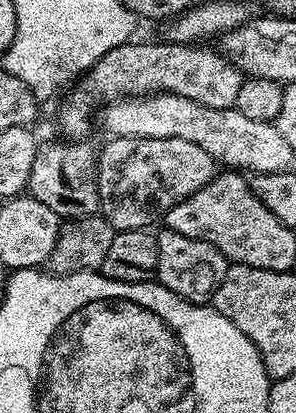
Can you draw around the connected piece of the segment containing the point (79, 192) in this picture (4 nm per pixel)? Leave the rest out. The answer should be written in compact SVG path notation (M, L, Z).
M59 140L48 142L37 149L34 168L30 168L27 193L38 204L46 204L61 220L91 218L100 214L100 197L96 184L97 147L88 140Z

